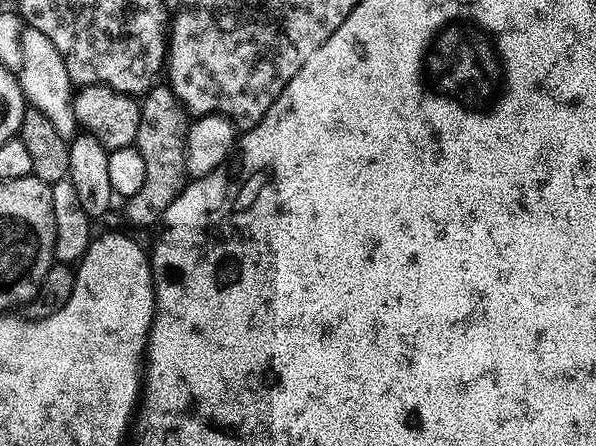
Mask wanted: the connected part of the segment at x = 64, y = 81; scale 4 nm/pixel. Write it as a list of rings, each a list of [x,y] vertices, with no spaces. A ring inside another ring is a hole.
[[[30,27],[24,28],[21,39],[21,59],[23,66],[17,71],[19,85],[23,88],[23,96],[30,108],[41,111],[53,123],[57,135],[70,142],[77,132],[77,122],[73,111],[73,86],[69,79],[69,71],[65,71],[65,59],[53,42],[41,35],[41,31]]]

